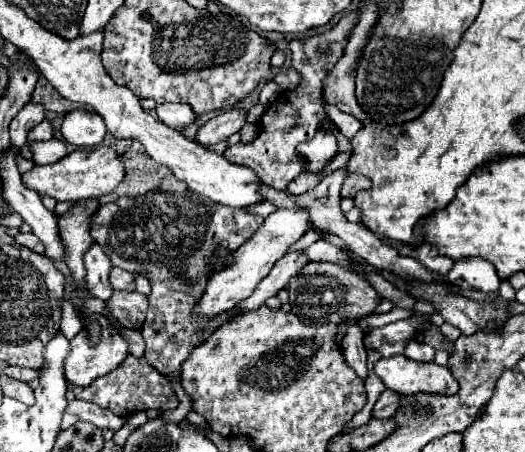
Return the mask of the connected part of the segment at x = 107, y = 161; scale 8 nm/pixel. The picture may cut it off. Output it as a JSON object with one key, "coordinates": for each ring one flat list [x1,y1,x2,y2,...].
{"coordinates":[[97,146,89,150,75,150,67,154,63,160,51,166,35,166,31,172,23,174,23,182,27,188,49,194,57,202,77,202,77,200,87,200,87,198,99,198,103,194,113,192,119,182,125,176,125,166,119,160,119,152,107,146]]}

